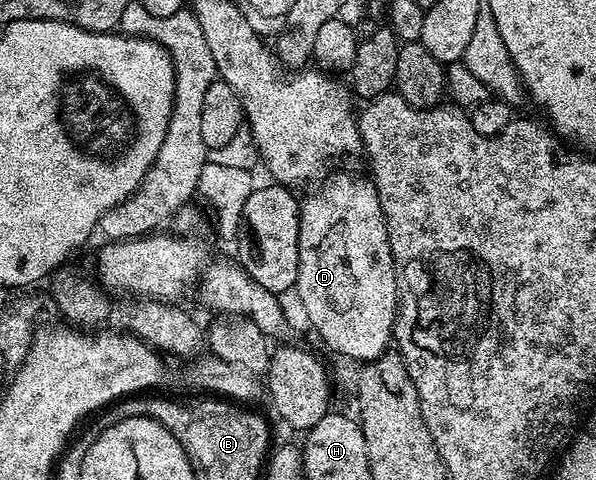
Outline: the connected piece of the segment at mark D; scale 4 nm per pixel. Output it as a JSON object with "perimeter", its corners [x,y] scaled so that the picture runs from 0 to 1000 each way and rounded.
{"perimeter":[[[554,358],[550,367],[530,388],[534,394],[529,396],[513,419],[507,417],[503,421],[502,565],[498,567],[495,613],[498,610],[500,623],[505,625],[507,640],[512,642],[513,665],[525,675],[527,690],[539,700],[540,715],[545,717],[555,733],[567,735],[572,744],[587,744],[589,750],[599,752],[597,756],[611,756],[614,752],[626,752],[636,740],[649,733],[659,710],[659,675],[666,671],[666,583],[663,581],[663,556],[656,540],[656,506],[649,498],[649,465],[643,448],[643,431],[636,423],[633,392],[626,388],[624,375],[612,371],[611,377],[609,371],[597,369],[592,360],[557,360],[559,358]]]}

